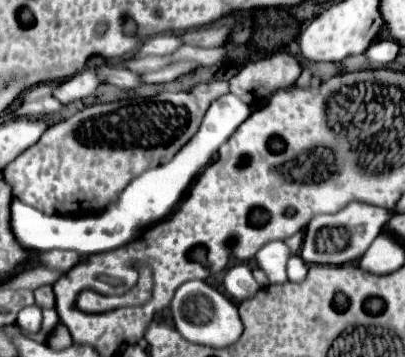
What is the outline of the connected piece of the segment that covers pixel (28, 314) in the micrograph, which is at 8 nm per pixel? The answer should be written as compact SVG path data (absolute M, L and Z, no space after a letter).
M31 305L31 307L21 309L21 311L19 311L19 317L17 317L17 323L19 323L23 329L31 331L31 333L39 331L39 329L41 329L41 309L39 309L37 305Z

